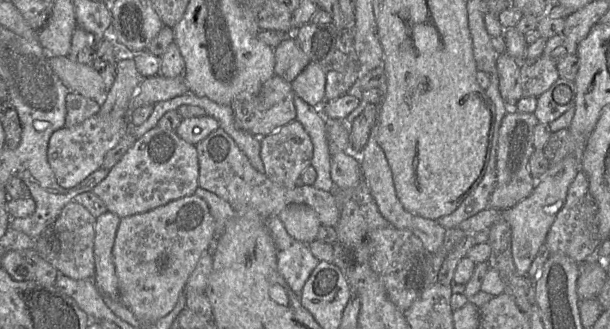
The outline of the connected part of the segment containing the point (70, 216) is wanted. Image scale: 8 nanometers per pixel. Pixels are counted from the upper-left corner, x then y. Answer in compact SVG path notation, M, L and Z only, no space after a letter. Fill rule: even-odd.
M70 202L64 206L53 225L47 228L40 237L34 240L34 249L58 272L75 280L93 279L95 274L93 244L96 218L82 205Z

